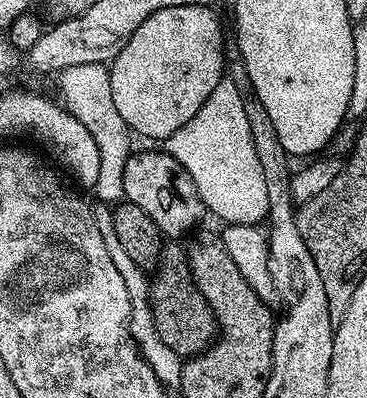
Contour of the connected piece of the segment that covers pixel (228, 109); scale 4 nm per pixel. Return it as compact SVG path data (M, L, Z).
M224 76L216 88L212 88L212 96L204 100L200 112L184 124L172 136L164 140L165 153L171 154L174 159L192 176L192 180L198 189L198 195L202 197L202 205L219 218L219 223L235 226L257 226L267 217L269 208L268 188L264 180L264 172L261 171L260 162L256 156L256 150L252 142L252 128L248 124L248 112L246 111L246 98L236 88L234 81L229 76Z

